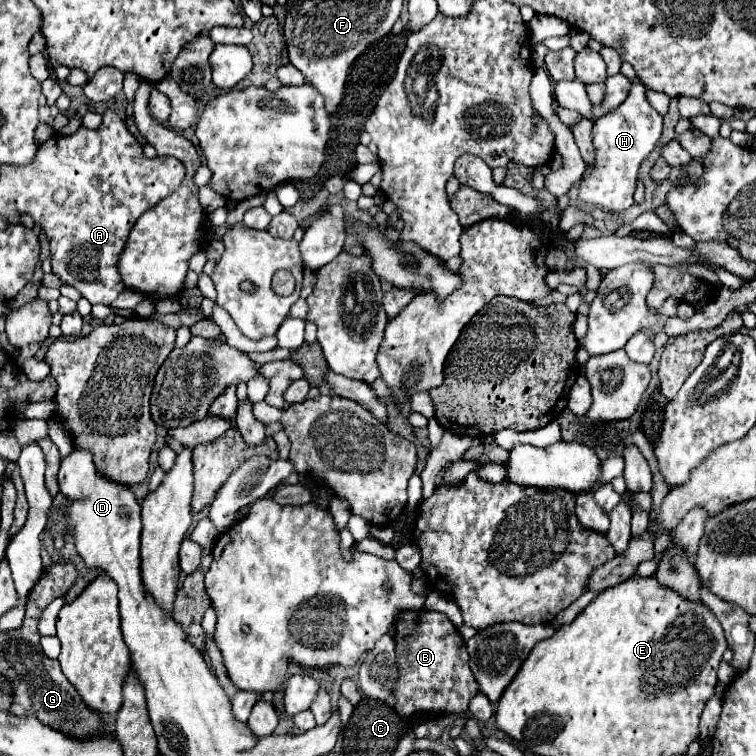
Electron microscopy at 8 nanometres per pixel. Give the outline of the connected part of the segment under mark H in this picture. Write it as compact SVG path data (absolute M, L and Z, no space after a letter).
M622 63L622 75L632 81L632 89L618 109L600 117L594 123L596 165L586 167L584 181L580 185L580 199L600 209L628 209L634 203L640 163L658 145L658 139L662 135L662 115L648 103L646 87L640 81L636 81L632 65Z

